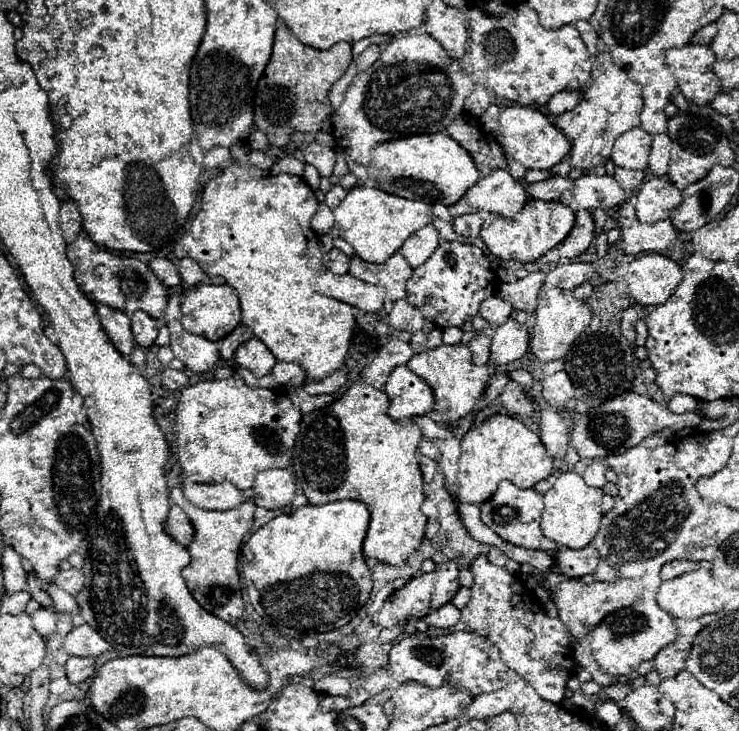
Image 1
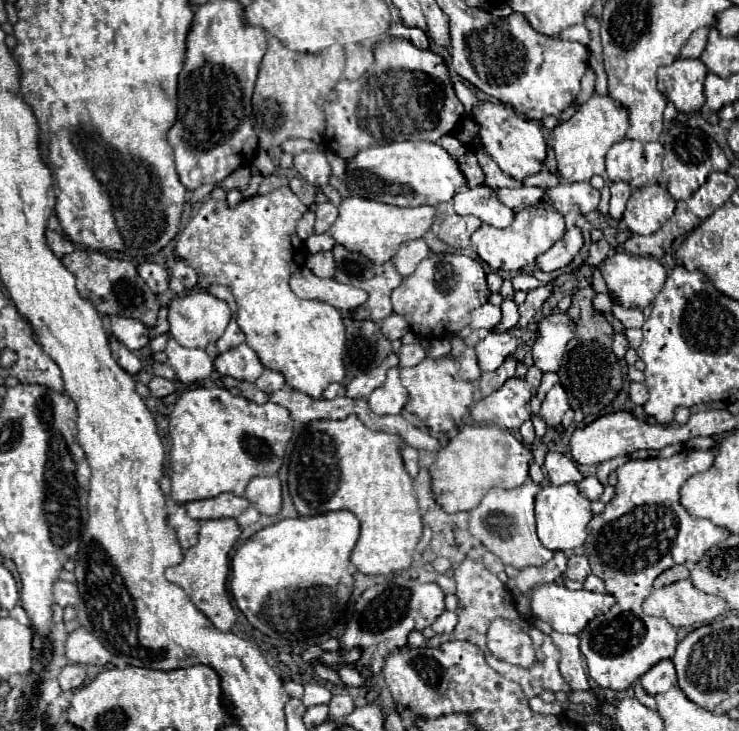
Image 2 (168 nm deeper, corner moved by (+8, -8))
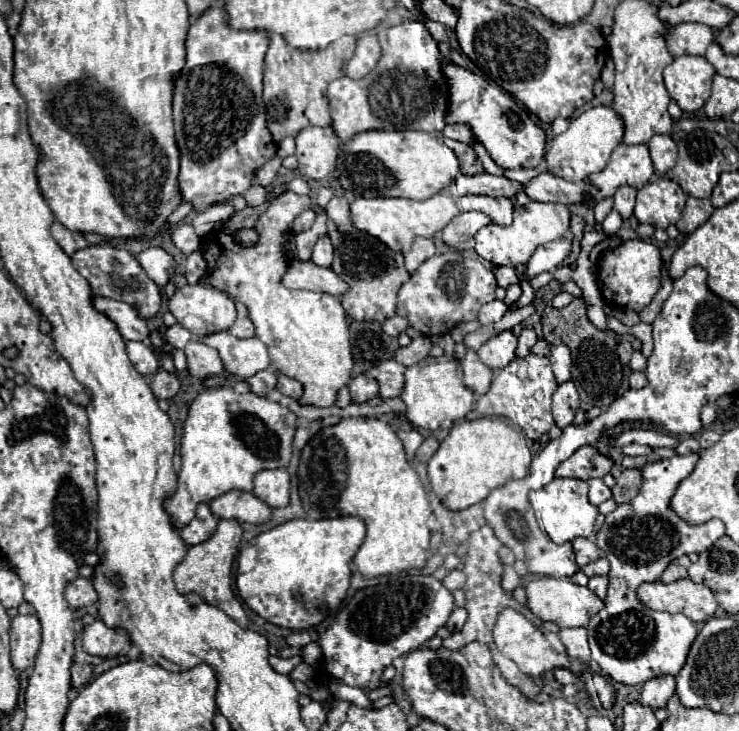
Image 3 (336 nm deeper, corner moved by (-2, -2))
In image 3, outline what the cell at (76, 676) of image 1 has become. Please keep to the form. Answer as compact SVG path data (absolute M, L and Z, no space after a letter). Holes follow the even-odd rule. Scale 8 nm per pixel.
M72 663L70 667L70 673L72 673L72 687L80 689L82 685L86 685L92 677L92 665L86 665L86 663Z

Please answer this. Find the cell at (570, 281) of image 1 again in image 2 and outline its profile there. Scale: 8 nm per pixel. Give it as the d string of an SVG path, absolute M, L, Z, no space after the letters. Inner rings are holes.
M546 283L542 287L534 289L534 291L528 291L526 301L520 305L520 321L518 321L516 327L526 327L528 321L540 311L540 307L544 305L544 301L552 295L552 291L554 291L552 283Z

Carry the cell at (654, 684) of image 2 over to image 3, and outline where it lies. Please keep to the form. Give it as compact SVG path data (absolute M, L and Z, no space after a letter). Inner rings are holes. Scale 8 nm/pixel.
M660 675L658 679L650 679L642 687L640 703L650 709L666 707L668 699L674 695L674 689L676 689L676 681L672 675Z

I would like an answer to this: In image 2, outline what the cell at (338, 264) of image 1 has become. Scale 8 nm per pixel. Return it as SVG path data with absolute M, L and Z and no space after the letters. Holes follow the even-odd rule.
M322 251L322 253L310 255L306 259L306 267L312 273L316 273L318 277L334 277L336 263L334 263L334 257L332 257L332 251Z

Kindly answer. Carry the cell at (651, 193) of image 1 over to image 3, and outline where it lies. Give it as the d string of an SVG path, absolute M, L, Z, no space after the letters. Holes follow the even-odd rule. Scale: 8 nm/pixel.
M654 179L642 187L636 195L634 217L640 223L650 223L658 229L666 229L682 215L688 195L672 179Z

